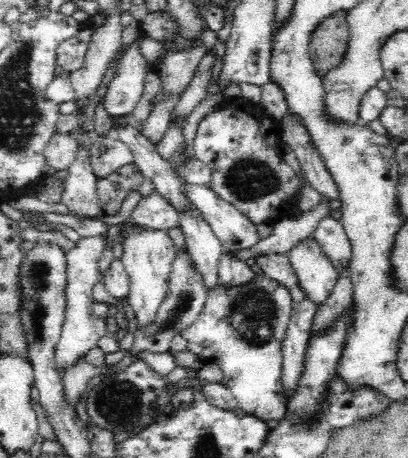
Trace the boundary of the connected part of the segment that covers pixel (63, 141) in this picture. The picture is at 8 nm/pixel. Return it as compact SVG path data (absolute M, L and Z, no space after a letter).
M80 126L76 130L62 135L55 134L45 146L43 153L46 164L55 171L66 170L75 161L80 144L74 135L79 128Z

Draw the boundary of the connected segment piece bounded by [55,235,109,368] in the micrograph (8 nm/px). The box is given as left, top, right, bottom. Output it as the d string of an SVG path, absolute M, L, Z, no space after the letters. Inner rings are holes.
M102 235L81 237L75 246L66 253L67 261L67 286L66 286L66 312L62 332L58 344L55 346L55 361L59 368L68 368L76 364L91 348L96 347L96 342L102 336L108 336L106 318L98 318L92 314L92 290L100 280L103 280L98 262L106 248L108 239Z

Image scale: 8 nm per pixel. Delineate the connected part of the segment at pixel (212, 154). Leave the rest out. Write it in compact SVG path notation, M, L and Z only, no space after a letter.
M244 98L226 100L212 114L204 116L194 138L194 157L211 168L211 183L208 185L218 196L233 204L244 213L255 225L261 222L273 223L280 218L282 207L286 206L296 191L300 182L294 170L282 158L284 145L281 138L281 122L268 116L260 105Z

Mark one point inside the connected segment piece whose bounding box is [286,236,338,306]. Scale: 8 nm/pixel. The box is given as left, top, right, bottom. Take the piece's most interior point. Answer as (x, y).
(316, 274)

